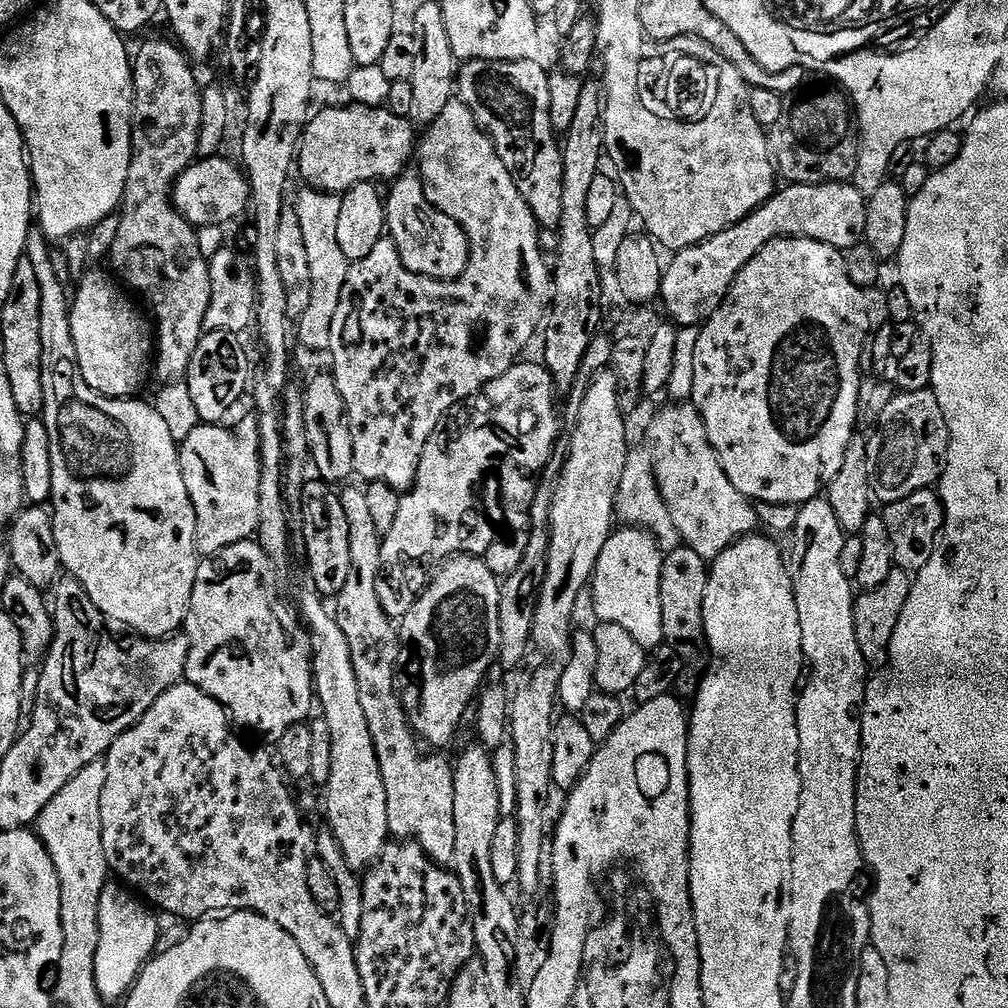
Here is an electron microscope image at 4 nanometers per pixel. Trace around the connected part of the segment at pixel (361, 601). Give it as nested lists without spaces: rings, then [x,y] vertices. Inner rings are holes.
[[[363,487],[348,488],[339,493],[339,498],[342,510],[346,510],[346,518],[350,522],[352,569],[350,578],[346,578],[346,586],[342,586],[335,597],[334,615],[338,626],[342,626],[342,634],[346,634],[350,658],[354,662],[354,674],[358,674],[362,710],[366,710],[382,782],[386,786],[388,831],[397,841],[420,844],[434,863],[448,866],[456,859],[454,768],[440,754],[432,754],[436,756],[423,760],[420,754],[421,741],[408,718],[398,691],[398,669],[402,664],[400,634],[393,617],[384,608],[380,591],[384,567],[382,533],[378,530],[374,514],[366,502],[366,491]]]

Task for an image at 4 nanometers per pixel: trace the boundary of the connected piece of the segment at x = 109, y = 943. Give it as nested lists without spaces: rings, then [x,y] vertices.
[[[109,883],[99,900],[99,944],[95,954],[95,982],[110,1004],[127,997],[162,936],[157,915],[133,891],[115,884]]]

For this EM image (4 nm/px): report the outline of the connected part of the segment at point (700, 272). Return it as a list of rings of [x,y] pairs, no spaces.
[[[837,182],[834,184],[788,184],[773,192],[761,208],[756,208],[742,222],[733,228],[711,236],[700,244],[689,248],[679,249],[672,260],[672,265],[667,265],[664,280],[660,284],[660,296],[664,300],[664,308],[673,316],[671,319],[680,326],[700,326],[709,316],[718,310],[721,300],[732,289],[732,284],[738,274],[771,240],[785,238],[803,238],[817,240],[841,250],[853,248],[865,239],[864,231],[867,224],[868,200],[866,196],[855,188],[852,182]]]

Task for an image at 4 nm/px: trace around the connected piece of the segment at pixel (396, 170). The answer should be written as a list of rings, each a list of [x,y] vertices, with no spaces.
[[[350,104],[348,108],[328,108],[320,114],[313,115],[316,122],[316,149],[313,150],[312,164],[316,168],[308,168],[304,172],[305,185],[316,190],[333,194],[343,194],[356,184],[373,182],[390,182],[402,175],[409,163],[410,152],[414,150],[414,126],[408,118],[394,115],[387,107],[366,107]]]

